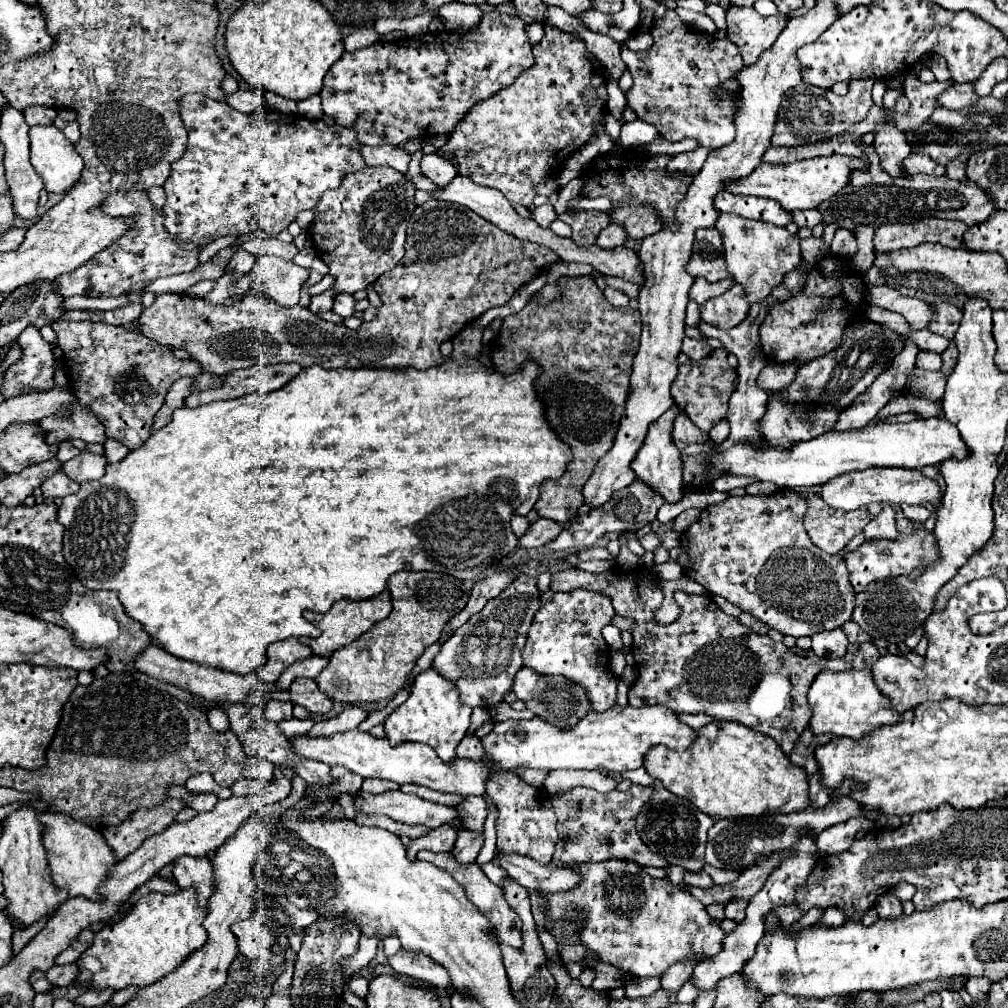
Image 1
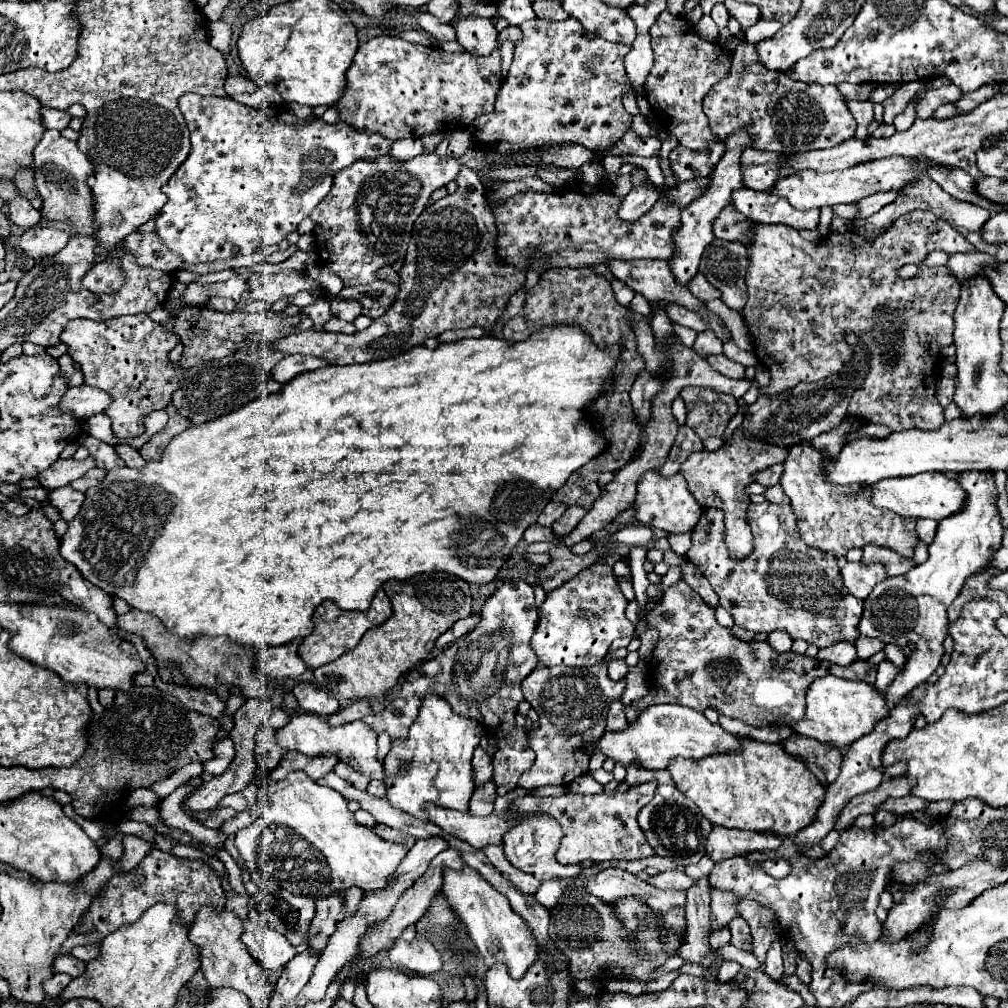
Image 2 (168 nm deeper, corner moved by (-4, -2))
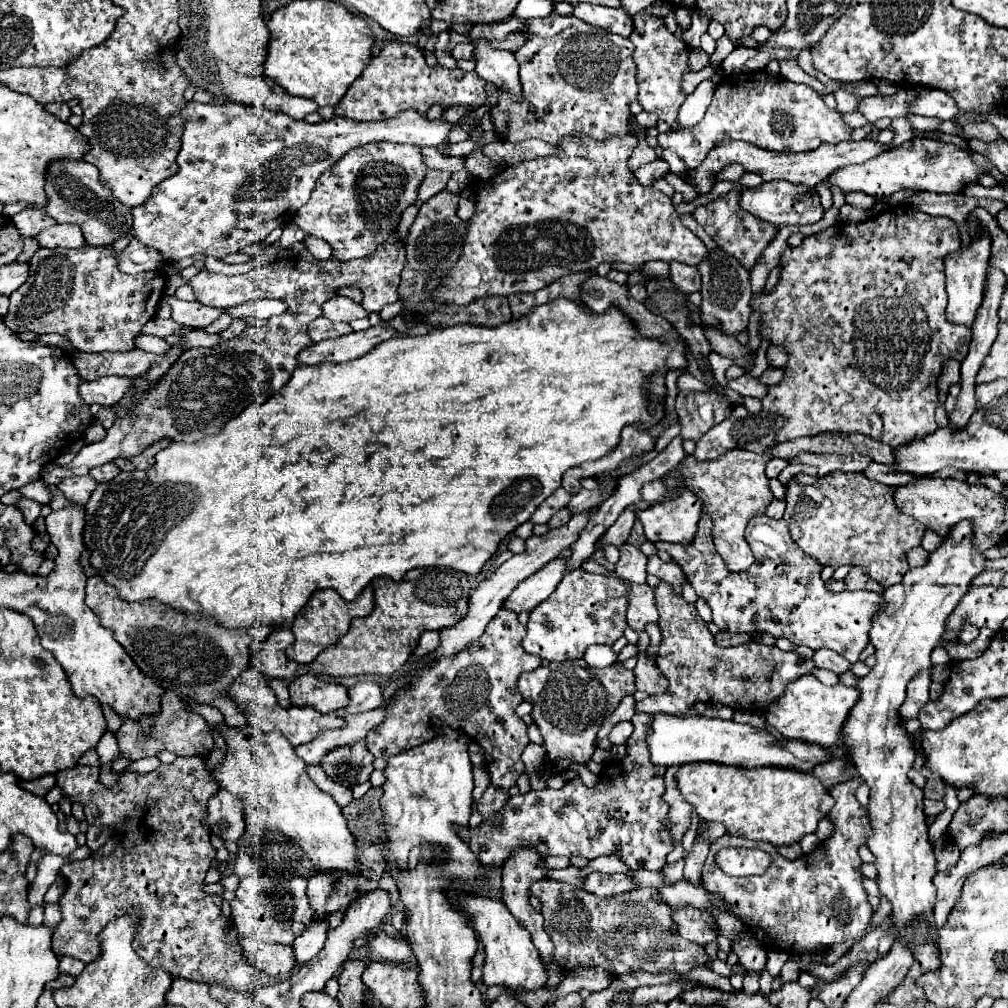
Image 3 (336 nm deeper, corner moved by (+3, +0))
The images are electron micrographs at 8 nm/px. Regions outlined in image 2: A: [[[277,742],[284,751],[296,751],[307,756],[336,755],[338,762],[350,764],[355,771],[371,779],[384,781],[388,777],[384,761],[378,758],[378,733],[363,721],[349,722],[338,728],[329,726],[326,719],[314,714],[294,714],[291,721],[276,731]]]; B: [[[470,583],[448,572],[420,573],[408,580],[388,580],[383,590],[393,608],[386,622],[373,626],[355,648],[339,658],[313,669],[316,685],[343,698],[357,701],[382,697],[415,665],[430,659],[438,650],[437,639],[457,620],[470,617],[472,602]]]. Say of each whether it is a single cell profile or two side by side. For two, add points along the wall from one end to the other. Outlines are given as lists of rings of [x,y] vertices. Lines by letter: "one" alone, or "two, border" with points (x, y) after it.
A: one
B: one

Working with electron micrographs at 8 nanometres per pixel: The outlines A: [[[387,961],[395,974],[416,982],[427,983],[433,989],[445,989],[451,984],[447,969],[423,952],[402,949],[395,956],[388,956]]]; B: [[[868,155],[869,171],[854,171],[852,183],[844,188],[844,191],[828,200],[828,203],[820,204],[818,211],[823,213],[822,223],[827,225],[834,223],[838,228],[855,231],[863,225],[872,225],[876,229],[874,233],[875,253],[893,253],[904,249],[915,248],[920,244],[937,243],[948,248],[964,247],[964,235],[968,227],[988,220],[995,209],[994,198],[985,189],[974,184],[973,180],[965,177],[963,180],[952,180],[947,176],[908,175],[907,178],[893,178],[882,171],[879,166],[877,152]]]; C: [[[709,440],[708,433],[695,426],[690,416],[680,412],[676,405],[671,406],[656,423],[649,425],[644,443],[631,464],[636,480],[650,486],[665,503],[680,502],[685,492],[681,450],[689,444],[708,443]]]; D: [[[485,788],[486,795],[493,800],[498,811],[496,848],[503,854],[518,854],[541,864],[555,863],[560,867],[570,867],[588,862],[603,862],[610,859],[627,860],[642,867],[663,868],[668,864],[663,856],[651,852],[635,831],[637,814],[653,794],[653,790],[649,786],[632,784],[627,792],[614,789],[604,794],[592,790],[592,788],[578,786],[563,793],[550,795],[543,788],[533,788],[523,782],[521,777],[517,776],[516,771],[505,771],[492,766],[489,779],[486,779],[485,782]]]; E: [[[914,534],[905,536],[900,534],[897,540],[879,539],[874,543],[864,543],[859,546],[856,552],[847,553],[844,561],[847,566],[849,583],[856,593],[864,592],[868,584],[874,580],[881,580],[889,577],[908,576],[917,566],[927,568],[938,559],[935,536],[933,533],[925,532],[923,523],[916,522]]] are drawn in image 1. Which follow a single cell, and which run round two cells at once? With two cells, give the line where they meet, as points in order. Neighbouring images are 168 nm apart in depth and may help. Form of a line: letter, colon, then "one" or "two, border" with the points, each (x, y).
A: one
B: two, border (968, 226), (958, 219), (925, 216), (909, 222), (890, 220), (876, 229)
C: two, border (679, 411), (672, 422), (670, 436), (672, 443), (680, 451)
D: two, border (550, 795), (549, 802), (556, 816), (554, 824), (557, 831), (552, 862)
E: one

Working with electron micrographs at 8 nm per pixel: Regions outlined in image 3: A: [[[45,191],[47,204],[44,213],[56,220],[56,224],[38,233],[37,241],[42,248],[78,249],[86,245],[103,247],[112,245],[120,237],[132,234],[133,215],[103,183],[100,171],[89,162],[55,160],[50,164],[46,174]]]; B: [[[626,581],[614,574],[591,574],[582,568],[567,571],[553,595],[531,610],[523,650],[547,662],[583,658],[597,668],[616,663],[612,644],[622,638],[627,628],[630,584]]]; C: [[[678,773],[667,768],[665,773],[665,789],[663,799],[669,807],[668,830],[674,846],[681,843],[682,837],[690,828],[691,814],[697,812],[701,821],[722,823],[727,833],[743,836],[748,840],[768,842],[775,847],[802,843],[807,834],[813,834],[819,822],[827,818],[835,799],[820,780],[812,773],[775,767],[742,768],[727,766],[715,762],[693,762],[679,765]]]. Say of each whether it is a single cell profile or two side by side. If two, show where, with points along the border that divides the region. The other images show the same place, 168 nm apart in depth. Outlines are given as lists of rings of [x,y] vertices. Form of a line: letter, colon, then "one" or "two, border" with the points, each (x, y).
A: two, border (57, 223), (67, 222), (76, 224), (80, 228), (87, 244)
B: two, border (611, 647), (605, 644), (590, 645), (583, 652), (583, 657)
C: two, border (677, 773), (674, 776), (677, 789), (694, 811)

